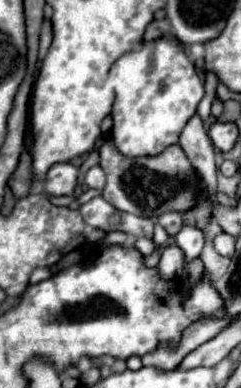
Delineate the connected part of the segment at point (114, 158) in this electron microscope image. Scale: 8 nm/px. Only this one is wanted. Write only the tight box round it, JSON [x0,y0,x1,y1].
[99,139,201,219]

